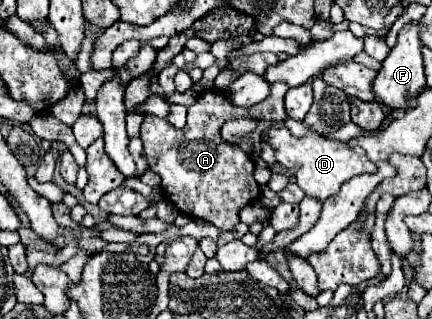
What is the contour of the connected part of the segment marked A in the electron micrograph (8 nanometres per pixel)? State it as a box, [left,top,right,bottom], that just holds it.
[140,83,286,229]

